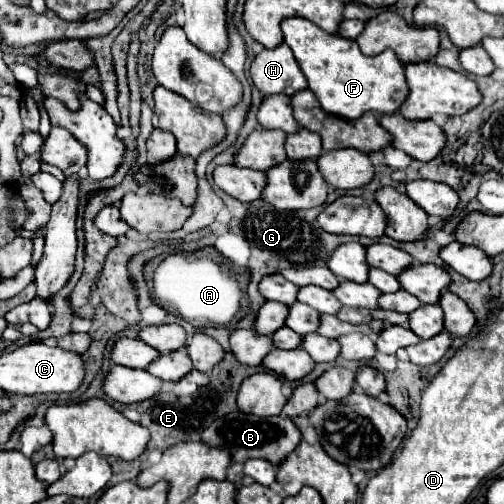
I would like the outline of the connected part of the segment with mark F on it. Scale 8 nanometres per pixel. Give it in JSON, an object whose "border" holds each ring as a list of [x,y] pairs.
{"border":[[[289,17],[281,25],[285,43],[291,47],[303,75],[309,81],[309,89],[317,95],[323,111],[343,119],[359,119],[367,111],[379,115],[391,115],[401,109],[409,95],[405,83],[405,67],[393,55],[393,51],[383,51],[379,55],[367,57],[359,51],[357,43],[351,39],[341,39],[341,35],[331,35],[303,17]]]}

